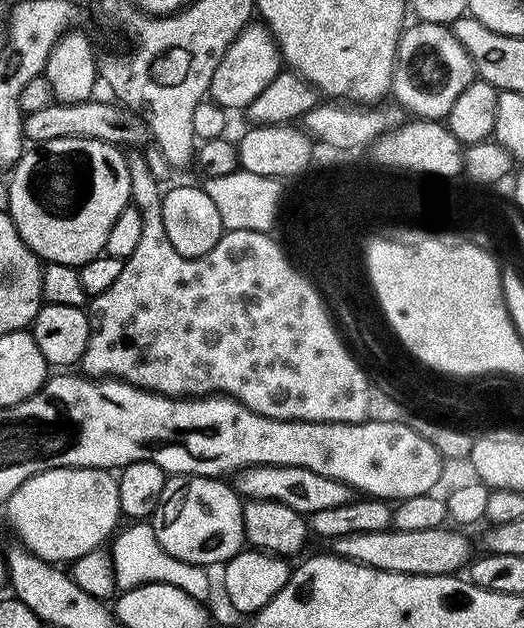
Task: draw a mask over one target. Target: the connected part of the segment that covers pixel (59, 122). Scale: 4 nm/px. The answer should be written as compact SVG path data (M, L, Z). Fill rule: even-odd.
M113 101L97 102L59 102L53 105L33 111L25 115L22 120L22 132L25 141L30 144L41 144L48 140L60 140L61 138L91 138L92 140L104 140L113 146L138 148L148 138L145 123L125 106Z

